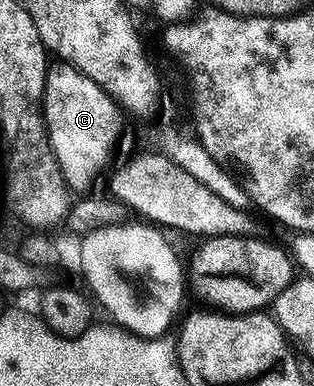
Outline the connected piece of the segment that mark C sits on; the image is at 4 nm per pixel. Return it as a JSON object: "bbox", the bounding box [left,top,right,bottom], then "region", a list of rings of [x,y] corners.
{"bbox":[45,60,122,186],"region":[[[57,60],[54,63],[45,72],[45,127],[63,176],[70,185],[76,186],[108,164],[117,146],[117,137],[121,134],[122,111],[112,95],[99,88],[95,80],[83,76],[83,72],[76,70],[69,62]]]}

